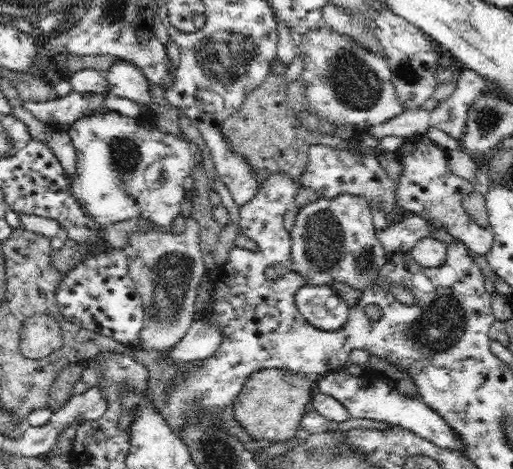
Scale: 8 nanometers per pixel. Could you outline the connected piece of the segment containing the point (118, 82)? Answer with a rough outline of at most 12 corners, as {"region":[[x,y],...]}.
{"region":[[117,59],[105,70],[111,93],[147,106],[151,83],[137,65]]}

